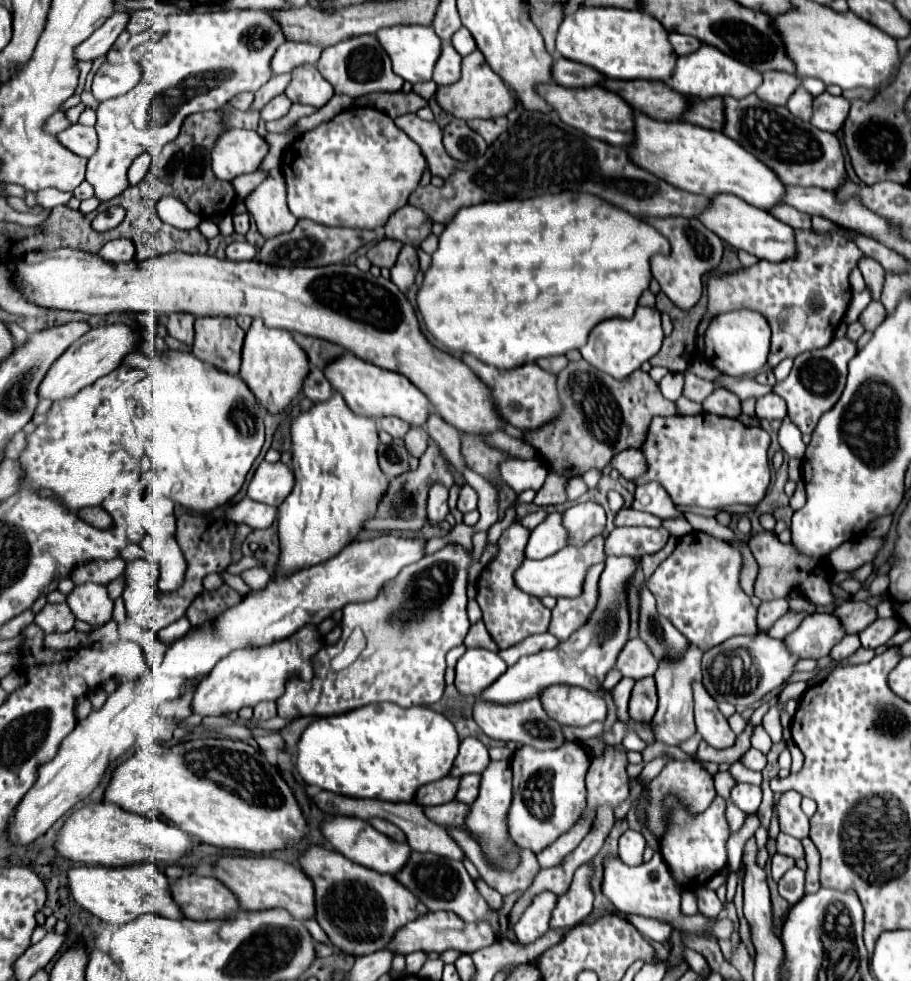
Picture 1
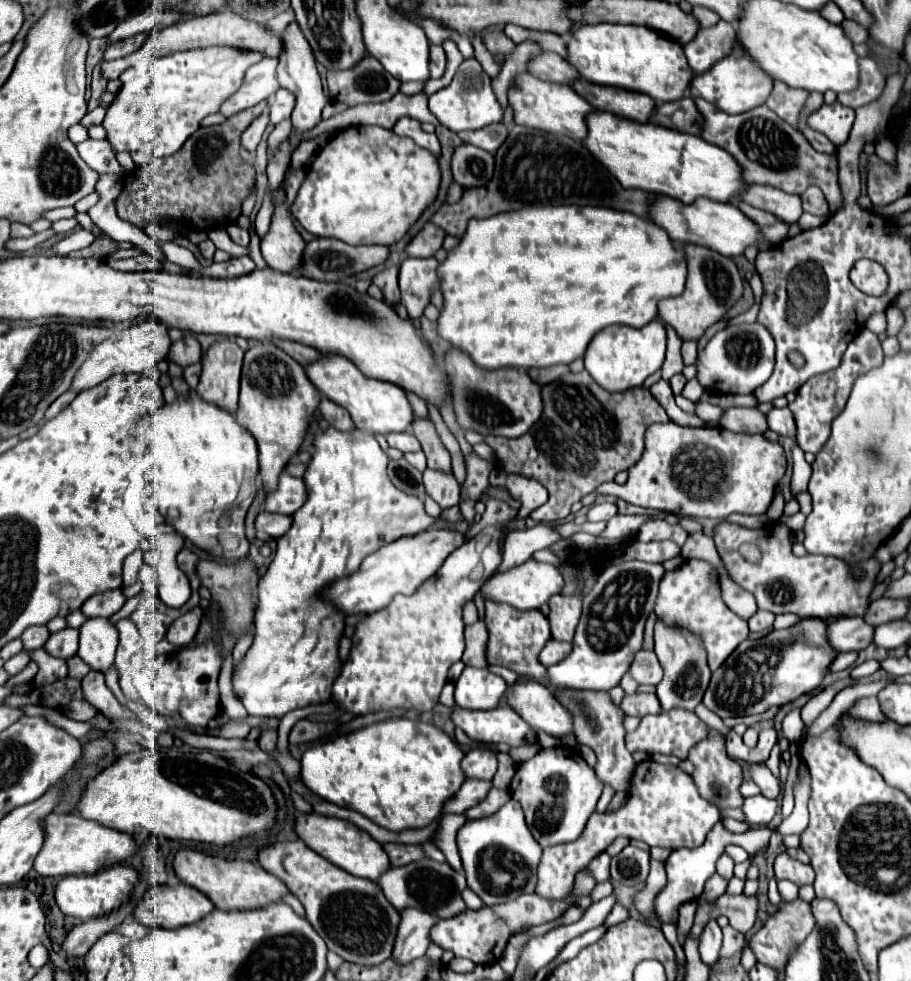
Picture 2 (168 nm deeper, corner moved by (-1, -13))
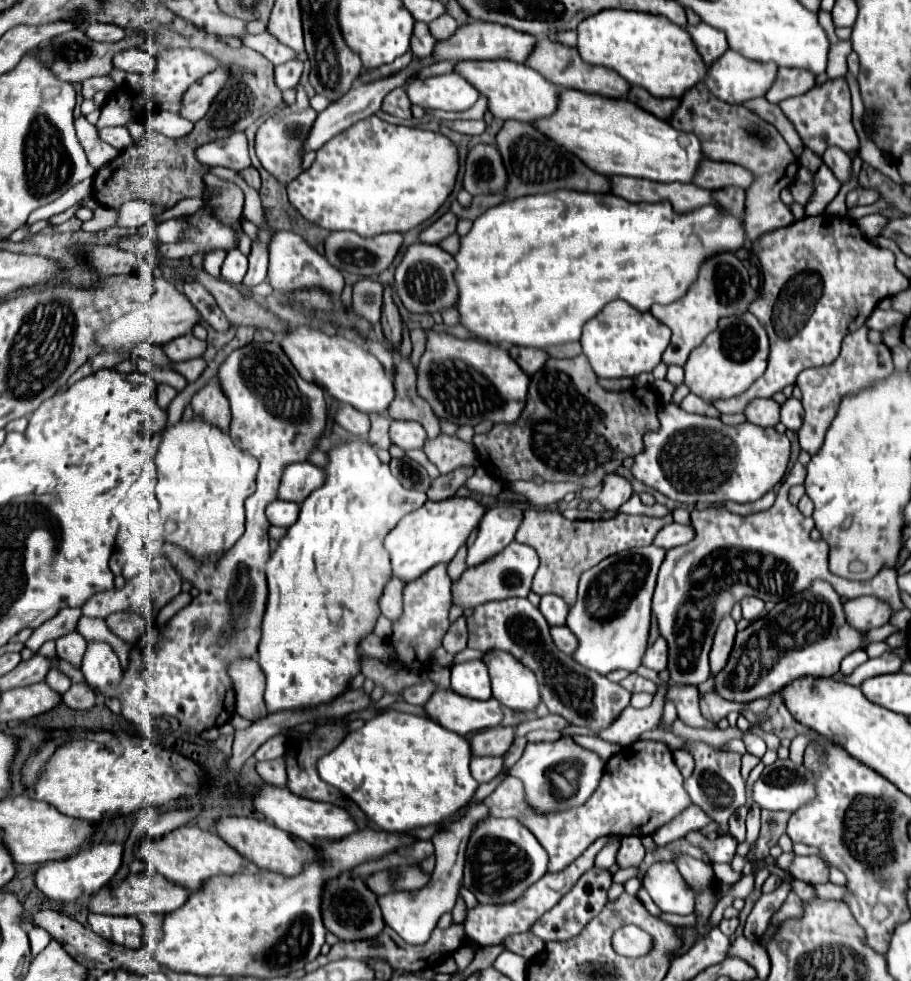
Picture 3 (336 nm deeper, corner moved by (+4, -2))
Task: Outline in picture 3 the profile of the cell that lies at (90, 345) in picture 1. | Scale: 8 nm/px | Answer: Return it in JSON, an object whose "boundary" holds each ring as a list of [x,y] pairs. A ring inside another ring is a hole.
{"boundary":[[[158,278],[152,300],[146,306],[142,306],[138,312],[126,314],[126,316],[110,322],[110,326],[106,326],[106,330],[102,330],[102,334],[98,334],[98,344],[104,346],[106,352],[126,352],[130,346],[134,346],[142,340],[148,340],[154,344],[166,344],[178,336],[192,334],[192,328],[198,326],[200,322],[202,322],[200,312],[190,302],[190,298],[184,292],[176,290],[168,280]]]}

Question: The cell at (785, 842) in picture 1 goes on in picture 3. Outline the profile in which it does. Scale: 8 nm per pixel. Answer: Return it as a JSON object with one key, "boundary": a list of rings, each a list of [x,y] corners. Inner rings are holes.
{"boundary":[[[796,856],[788,872],[806,884],[826,884],[828,882],[828,866],[818,856]]]}

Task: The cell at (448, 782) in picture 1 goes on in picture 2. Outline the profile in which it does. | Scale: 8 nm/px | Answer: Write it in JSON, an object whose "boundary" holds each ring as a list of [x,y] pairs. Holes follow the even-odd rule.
{"boundary":[[[467,779],[461,789],[443,805],[443,813],[465,813],[471,805],[477,805],[485,795],[487,789],[493,785],[489,781],[471,781]]]}

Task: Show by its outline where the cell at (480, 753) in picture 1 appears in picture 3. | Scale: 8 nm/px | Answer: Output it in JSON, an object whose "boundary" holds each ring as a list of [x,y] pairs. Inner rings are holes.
{"boundary":[[[496,726],[484,732],[476,732],[470,738],[470,746],[474,754],[494,754],[502,756],[514,742],[516,726]]]}

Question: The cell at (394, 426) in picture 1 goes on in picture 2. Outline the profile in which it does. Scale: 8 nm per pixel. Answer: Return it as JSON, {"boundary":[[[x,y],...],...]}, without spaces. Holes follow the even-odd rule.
{"boundary":[[[403,431],[403,433],[389,433],[387,435],[387,443],[389,443],[389,447],[395,447],[395,449],[399,449],[403,453],[421,449],[417,437],[413,433],[407,433],[407,431]]]}

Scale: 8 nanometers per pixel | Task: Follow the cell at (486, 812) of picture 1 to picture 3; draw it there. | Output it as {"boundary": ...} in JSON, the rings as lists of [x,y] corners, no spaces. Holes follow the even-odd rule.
{"boundary":[[[486,818],[474,828],[466,848],[464,888],[470,890],[480,904],[510,904],[548,872],[548,852],[536,836],[514,818]]]}

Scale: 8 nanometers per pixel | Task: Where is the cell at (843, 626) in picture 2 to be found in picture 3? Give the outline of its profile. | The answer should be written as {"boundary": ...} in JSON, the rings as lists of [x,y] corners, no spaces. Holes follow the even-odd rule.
{"boundary":[[[860,596],[844,602],[846,606],[846,620],[858,630],[870,630],[886,624],[892,616],[892,608],[874,596]]]}

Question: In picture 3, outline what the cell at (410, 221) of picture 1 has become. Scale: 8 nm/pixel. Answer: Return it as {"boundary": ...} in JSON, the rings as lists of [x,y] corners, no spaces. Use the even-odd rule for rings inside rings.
{"boundary":[[[446,212],[440,220],[436,220],[430,228],[426,228],[420,234],[420,240],[426,244],[438,244],[442,242],[446,236],[456,232],[456,224],[458,224],[458,216],[454,212]]]}

